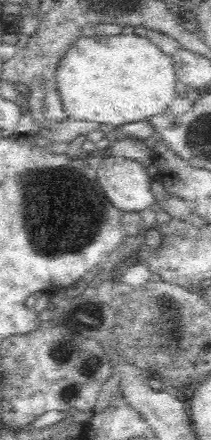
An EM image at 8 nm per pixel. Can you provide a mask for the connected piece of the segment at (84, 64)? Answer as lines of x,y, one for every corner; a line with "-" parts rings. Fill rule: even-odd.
120,33
92,38
80,36
60,58
54,85
68,117
95,125
112,124
118,128
169,110
169,104
178,95
174,89
176,83
170,55
164,54
144,34
-
100,38
106,38
106,42

